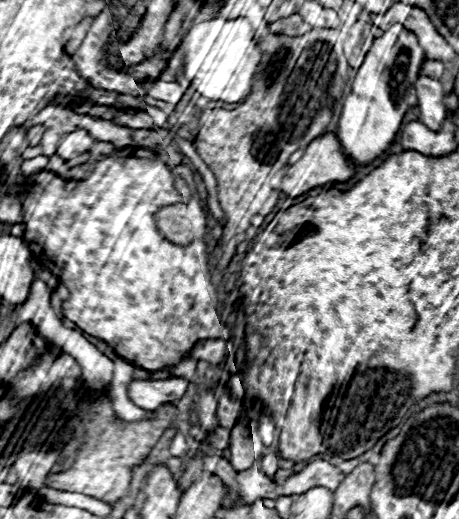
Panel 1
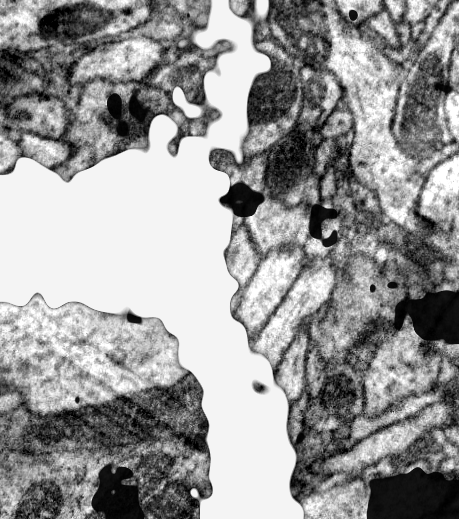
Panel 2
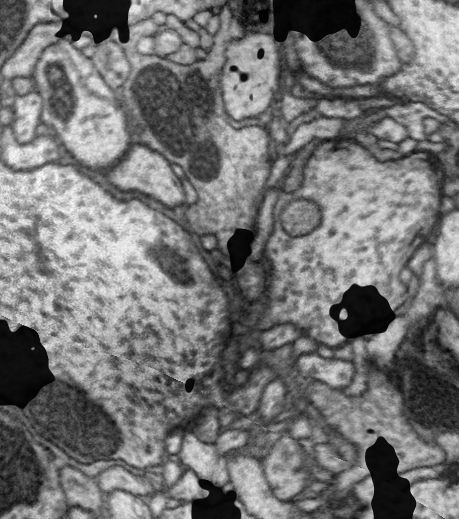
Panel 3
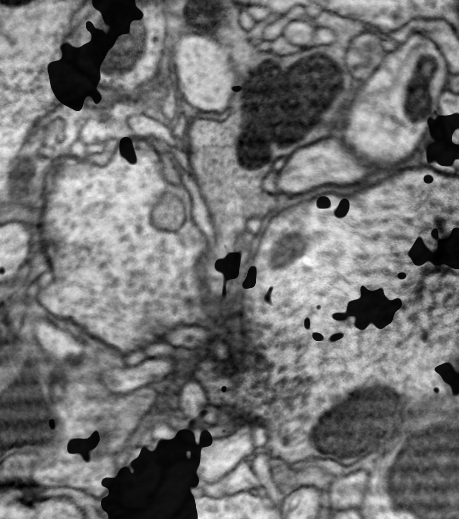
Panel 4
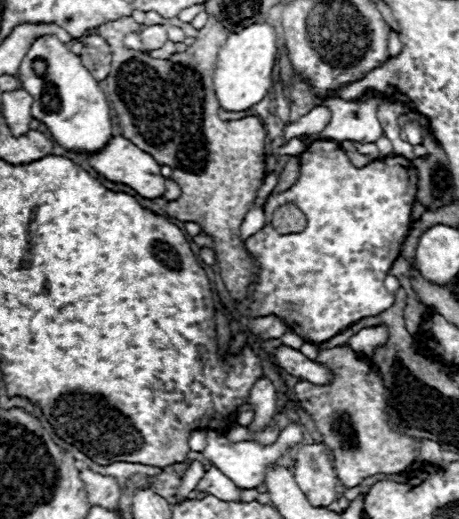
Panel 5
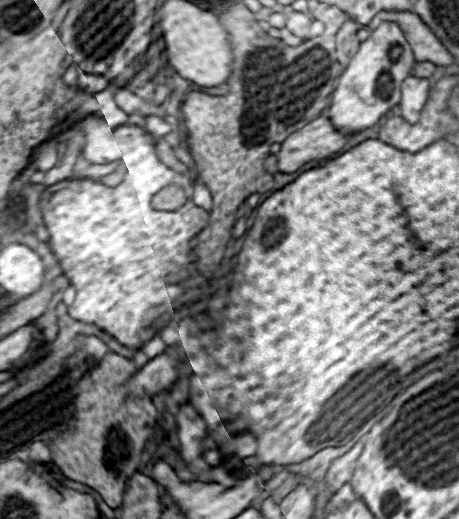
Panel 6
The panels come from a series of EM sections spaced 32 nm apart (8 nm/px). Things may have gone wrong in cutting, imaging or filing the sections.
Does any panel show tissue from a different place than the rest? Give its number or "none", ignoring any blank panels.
2

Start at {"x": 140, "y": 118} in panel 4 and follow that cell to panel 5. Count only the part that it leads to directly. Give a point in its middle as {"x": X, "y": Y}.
{"x": 313, "y": 123}

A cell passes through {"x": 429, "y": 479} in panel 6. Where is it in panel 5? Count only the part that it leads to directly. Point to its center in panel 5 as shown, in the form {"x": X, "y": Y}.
{"x": 24, "y": 500}

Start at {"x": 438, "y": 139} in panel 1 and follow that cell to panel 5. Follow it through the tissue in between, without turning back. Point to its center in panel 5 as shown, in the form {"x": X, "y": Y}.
{"x": 24, "y": 150}

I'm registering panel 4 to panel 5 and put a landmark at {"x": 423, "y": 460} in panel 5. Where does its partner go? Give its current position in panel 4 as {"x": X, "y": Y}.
{"x": 19, "y": 477}

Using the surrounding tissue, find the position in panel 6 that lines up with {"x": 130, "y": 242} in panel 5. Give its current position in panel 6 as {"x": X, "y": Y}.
{"x": 305, "y": 218}

